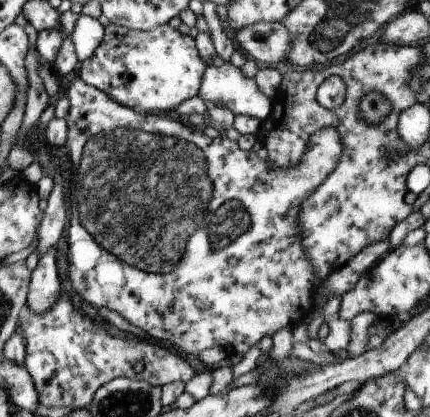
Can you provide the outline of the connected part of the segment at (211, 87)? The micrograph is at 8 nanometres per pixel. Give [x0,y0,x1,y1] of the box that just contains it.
[198,63,271,120]

